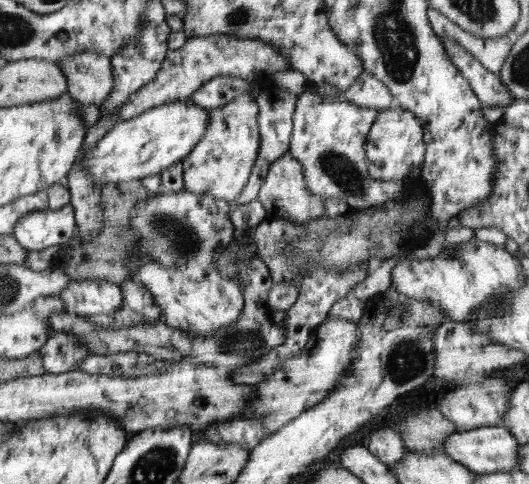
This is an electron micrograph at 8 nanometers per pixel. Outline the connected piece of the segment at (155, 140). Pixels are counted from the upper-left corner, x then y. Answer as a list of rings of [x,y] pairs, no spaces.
[[[175,101],[168,104],[158,105],[157,108],[151,108],[147,112],[134,117],[130,120],[121,120],[110,133],[107,133],[103,140],[97,142],[93,149],[87,149],[85,146],[78,158],[83,158],[81,166],[87,166],[87,172],[91,172],[91,176],[95,177],[101,189],[107,184],[127,182],[132,184],[135,180],[140,180],[144,177],[154,176],[155,173],[167,169],[179,161],[185,160],[190,155],[191,150],[202,141],[207,130],[207,125],[210,124],[211,109],[203,108],[193,102]]]

